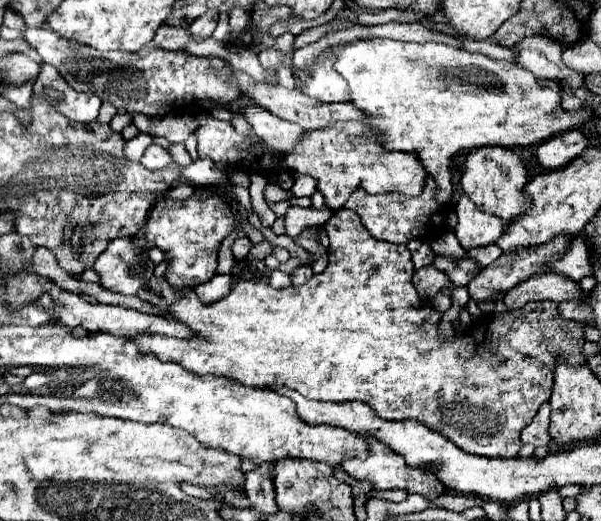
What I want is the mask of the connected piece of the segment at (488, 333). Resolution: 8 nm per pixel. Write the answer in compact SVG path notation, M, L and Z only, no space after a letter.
M337 209L331 219L325 223L325 231L329 237L329 265L323 273L313 275L313 279L309 279L307 283L295 287L287 287L287 289L273 289L269 283L264 280L241 280L237 285L233 285L231 293L223 299L219 299L213 305L203 305L199 301L199 297L195 295L193 289L183 289L183 293L179 295L165 278L153 277L139 293L137 297L141 297L147 303L159 305L167 309L167 317L173 317L185 325L189 325L197 337L193 339L173 339L173 337L161 337L161 335L141 335L135 339L135 343L143 349L143 351L151 351L155 353L161 361L175 361L181 363L185 369L197 373L197 375L225 375L225 377L233 377L237 381L241 381L243 385L251 385L251 387L273 387L273 385L285 385L289 389L299 391L303 397L307 399L319 399L319 401L335 401L335 403L345 403L345 401L361 401L365 405L369 405L375 413L379 413L381 419L389 419L389 421L401 421L401 419L417 419L419 423L427 425L429 429L441 433L443 437L447 437L449 441L453 441L459 449L473 453L473 455L483 455L483 457L501 457L501 459L511 459L517 457L517 451L521 449L521 429L525 425L529 425L529 421L533 421L533 417L537 415L539 405L543 405L545 401L549 401L551 397L551 387L553 387L553 371L555 371L555 363L559 357L565 359L567 365L585 365L585 355L583 355L583 343L585 343L585 331L583 331L583 323L577 321L569 321L563 319L559 315L557 303L553 301L529 302L522 308L507 309L503 303L505 291L495 293L493 295L493 303L495 303L495 313L492 318L487 319L480 325L481 337L478 337L478 323L472 325L471 328L463 333L455 333L451 335L447 341L437 333L437 325L441 319L441 313L437 309L431 307L431 303L427 299L419 299L419 293L413 285L413 261L411 261L411 253L405 245L393 245L393 243L385 243L375 239L365 225L361 223L361 217L357 217L355 211L349 209Z

